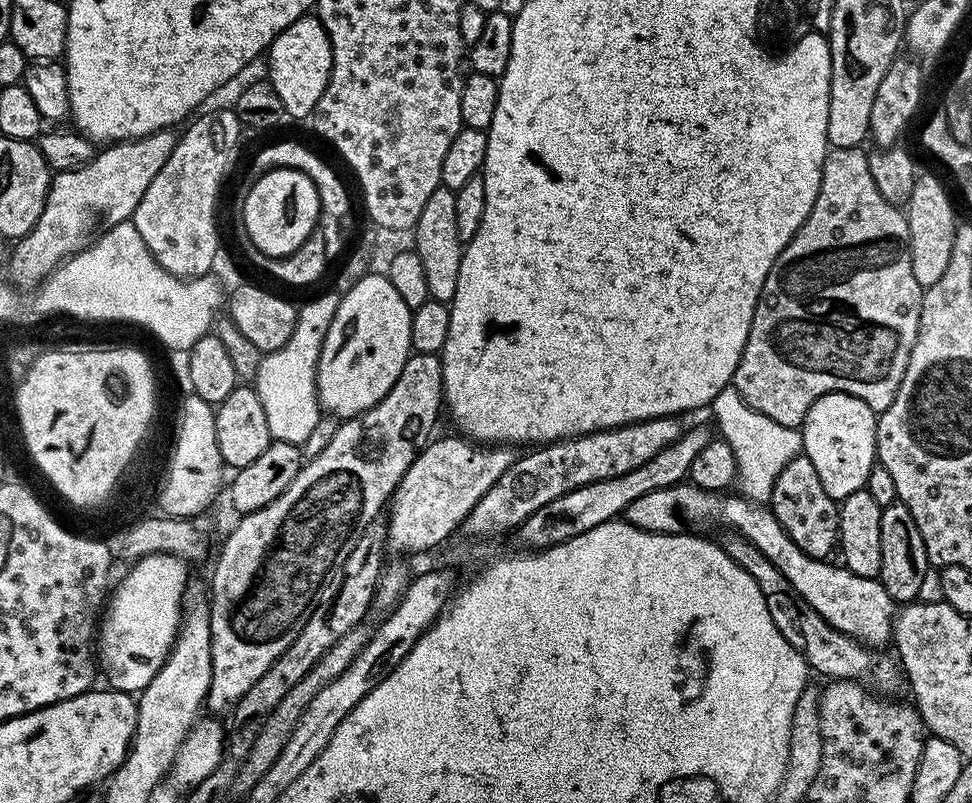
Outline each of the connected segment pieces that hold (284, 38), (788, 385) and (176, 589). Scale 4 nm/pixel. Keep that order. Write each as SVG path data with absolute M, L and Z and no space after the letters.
M305 14L290 22L290 26L274 38L266 53L267 60L266 79L274 86L282 106L286 106L286 114L293 121L307 121L314 106L318 106L318 98L322 98L322 90L326 90L332 69L332 47L322 22L314 14Z
M863 147L859 148L832 148L828 156L824 160L824 169L822 170L822 182L820 183L820 193L814 202L814 206L810 210L810 214L806 218L806 222L794 234L794 238L786 246L786 250L782 250L782 254L778 254L778 258L774 262L774 266L770 270L770 274L766 274L766 282L762 286L762 294L758 298L758 306L754 310L754 318L750 322L750 334L746 346L742 350L742 358L738 362L738 370L732 375L731 387L736 389L736 393L754 410L758 410L758 414L766 414L766 418L774 418L774 422L778 422L782 426L790 426L791 428L800 428L804 423L806 414L810 410L810 406L814 406L814 402L818 402L818 398L822 398L826 394L834 394L841 392L842 394L850 394L854 398L858 398L862 402L866 402L866 406L870 406L870 410L874 413L885 412L890 406L890 402L894 402L894 394L898 394L898 386L902 386L902 377L906 375L906 366L910 366L910 354L914 350L914 342L918 338L918 330L920 329L920 319L922 318L922 302L924 301L924 289L920 287L918 278L914 278L914 266L910 266L910 230L908 229L908 217L897 205L886 202L886 198L882 198L878 186L874 186L874 178L870 174L870 166L868 165L868 152Z
M142 556L129 568L132 569L121 578L117 588L115 585L107 601L102 627L98 632L98 652L104 655L104 672L112 683L109 685L117 692L139 694L146 686L150 686L154 674L158 674L164 665L168 651L176 641L176 630L182 619L182 605L186 600L184 583L188 580L189 565L179 556Z

